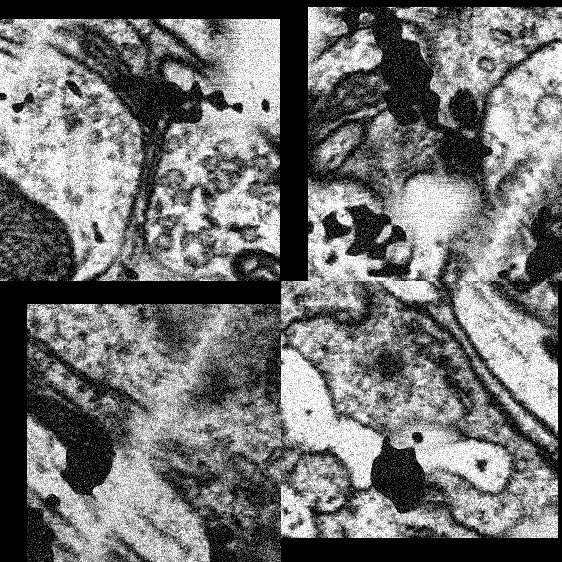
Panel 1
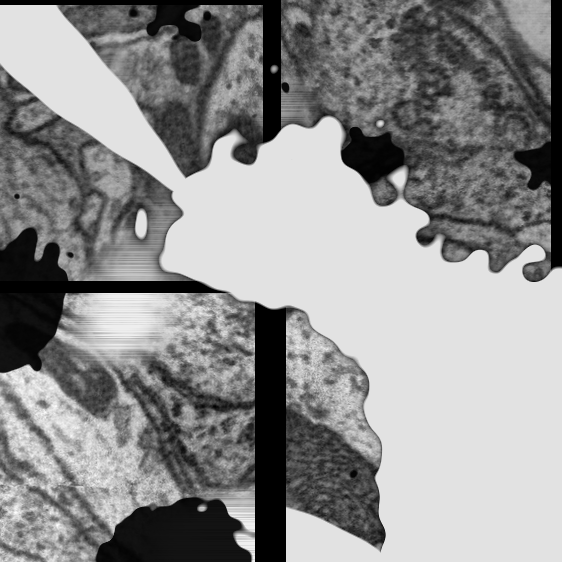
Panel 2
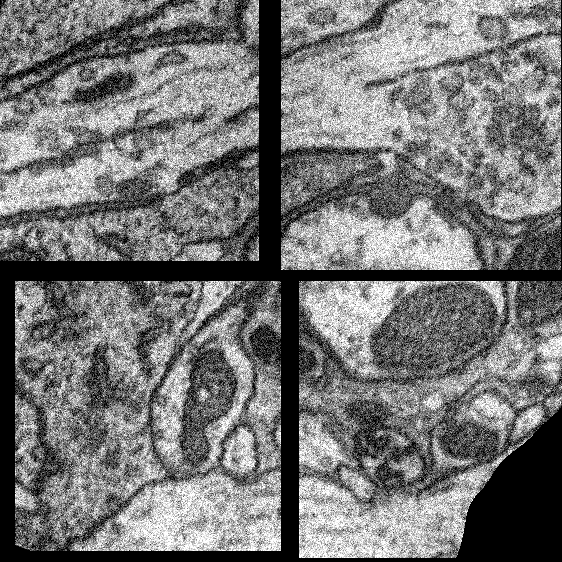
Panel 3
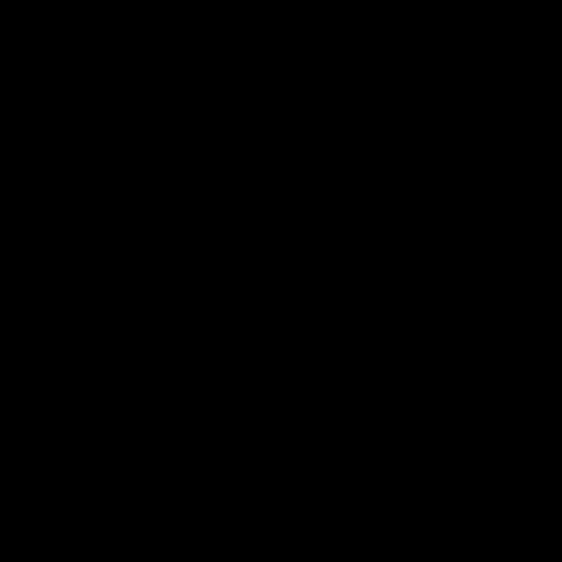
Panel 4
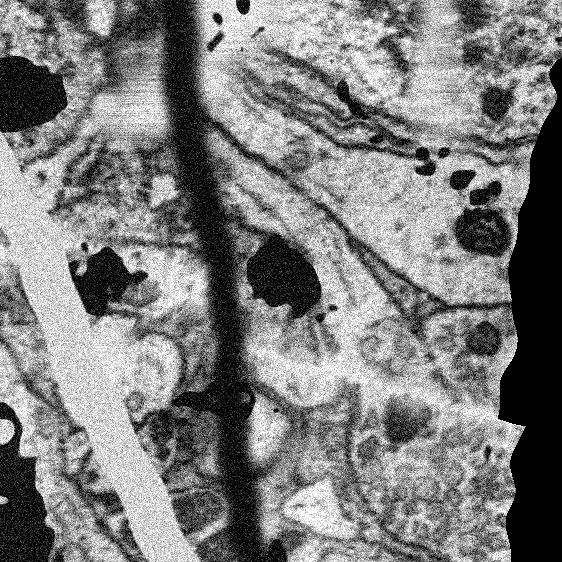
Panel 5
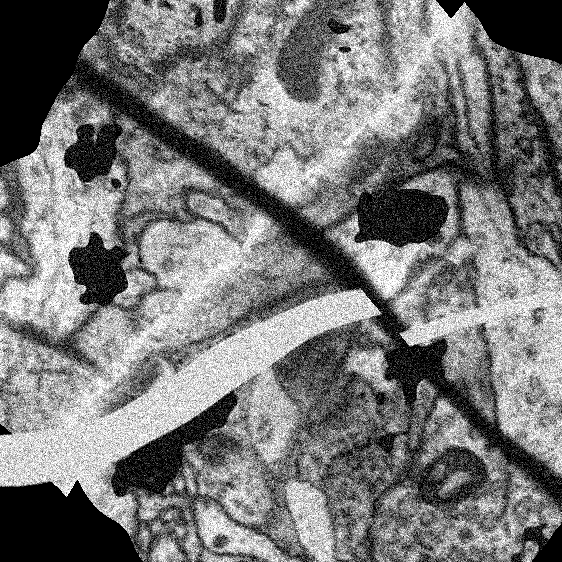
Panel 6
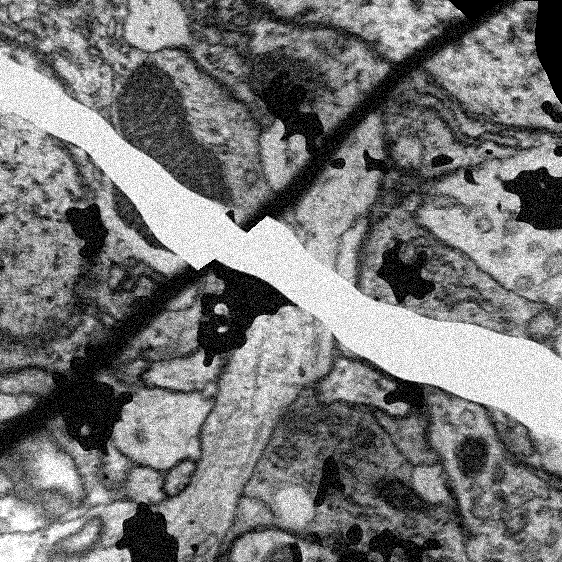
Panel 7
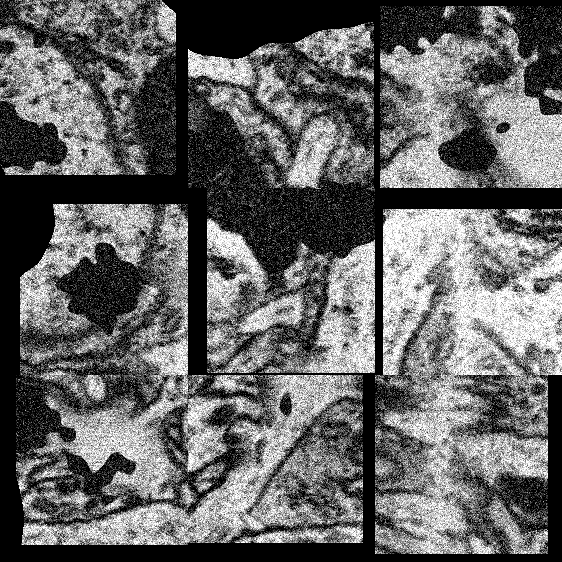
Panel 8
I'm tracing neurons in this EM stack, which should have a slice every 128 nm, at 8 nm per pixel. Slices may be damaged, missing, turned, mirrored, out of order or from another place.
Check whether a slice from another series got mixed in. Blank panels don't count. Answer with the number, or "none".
none

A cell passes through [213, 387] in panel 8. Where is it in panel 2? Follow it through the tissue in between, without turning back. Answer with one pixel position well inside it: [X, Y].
[30, 117]

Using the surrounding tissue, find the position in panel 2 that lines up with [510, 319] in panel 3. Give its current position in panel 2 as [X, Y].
[374, 530]

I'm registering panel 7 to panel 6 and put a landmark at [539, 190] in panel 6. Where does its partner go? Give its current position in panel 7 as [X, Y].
[404, 98]

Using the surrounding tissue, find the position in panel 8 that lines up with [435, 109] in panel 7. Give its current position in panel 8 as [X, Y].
[477, 179]

